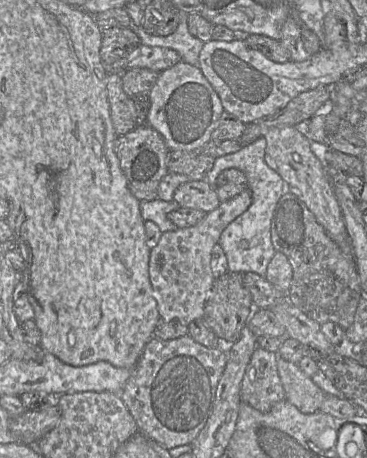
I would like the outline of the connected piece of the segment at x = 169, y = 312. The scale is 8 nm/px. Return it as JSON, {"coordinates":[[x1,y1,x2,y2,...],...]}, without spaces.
{"coordinates":[[246,189,234,198,221,202,195,226,162,233,149,256,149,280,160,321,178,321,188,326,194,321,202,320,206,301,215,282,211,270,212,249,225,228,243,214,251,203,251,191]]}

